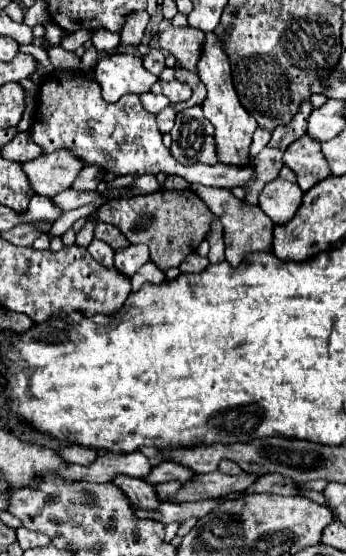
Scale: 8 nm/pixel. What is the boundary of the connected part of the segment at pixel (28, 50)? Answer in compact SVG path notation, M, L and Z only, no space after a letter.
M19 46L19 52L23 52L23 54L31 54L37 62L41 62L45 68L47 68L47 72L51 72L53 70L53 66L49 64L49 56L47 56L47 52L43 50L43 48L39 48L39 46Z

